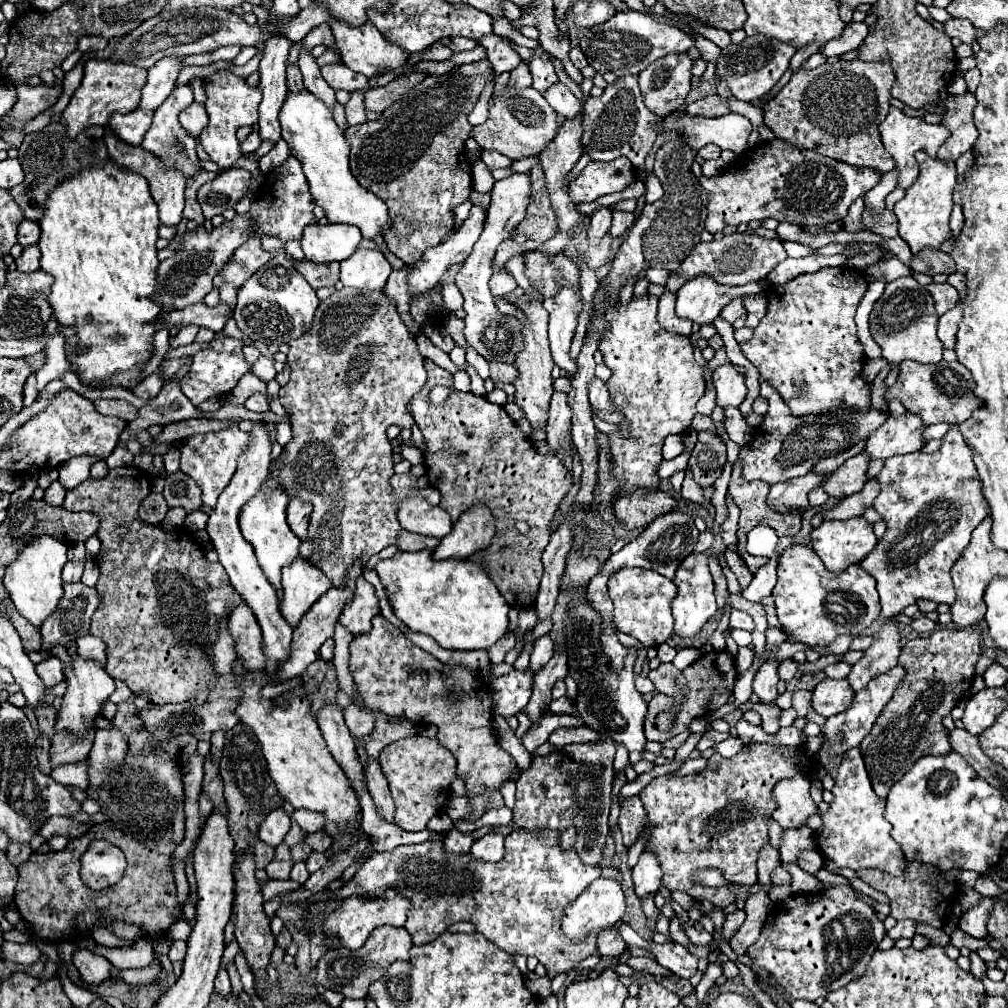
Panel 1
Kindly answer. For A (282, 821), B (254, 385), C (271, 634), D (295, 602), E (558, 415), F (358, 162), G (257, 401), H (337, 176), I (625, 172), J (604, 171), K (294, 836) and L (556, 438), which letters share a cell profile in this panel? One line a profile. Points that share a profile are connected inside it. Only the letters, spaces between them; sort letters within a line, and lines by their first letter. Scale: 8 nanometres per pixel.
A
B
C
D
E L
F
G
H
I J
K

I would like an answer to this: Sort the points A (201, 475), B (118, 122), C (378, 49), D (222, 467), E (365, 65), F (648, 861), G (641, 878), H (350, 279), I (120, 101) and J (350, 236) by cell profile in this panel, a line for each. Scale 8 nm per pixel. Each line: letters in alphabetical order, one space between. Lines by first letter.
A D
B
C E
F G
H
I
J

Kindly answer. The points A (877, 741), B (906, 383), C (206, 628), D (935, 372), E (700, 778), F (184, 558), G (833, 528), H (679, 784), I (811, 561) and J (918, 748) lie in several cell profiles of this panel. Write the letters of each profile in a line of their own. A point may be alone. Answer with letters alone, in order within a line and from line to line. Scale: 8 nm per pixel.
A J
B D
C F
E H
G
I

